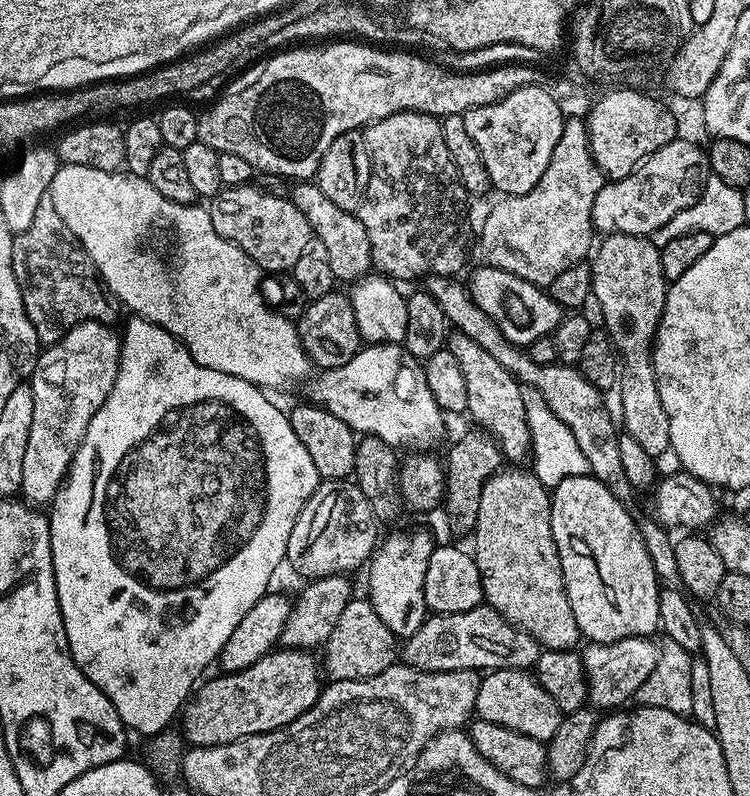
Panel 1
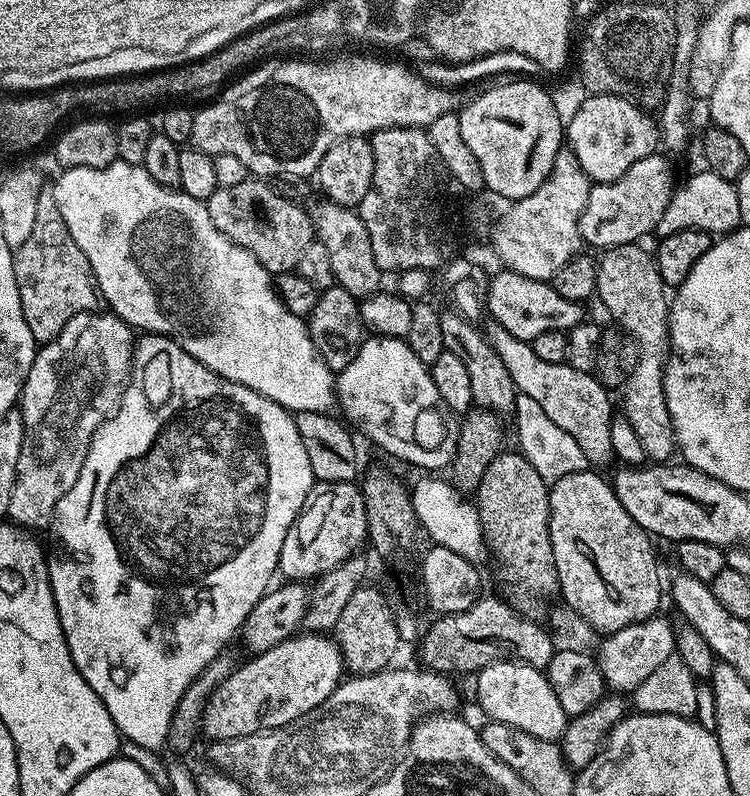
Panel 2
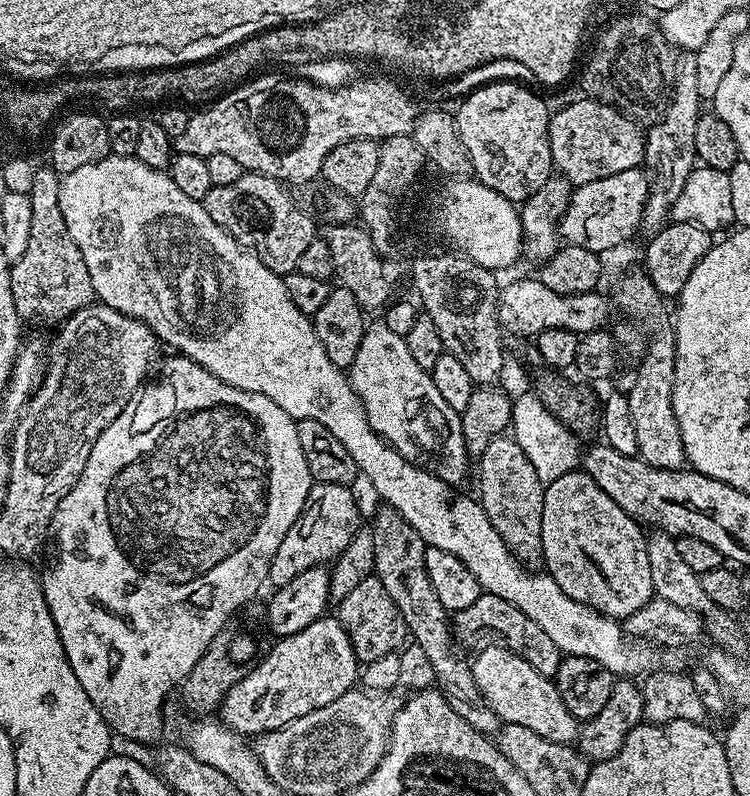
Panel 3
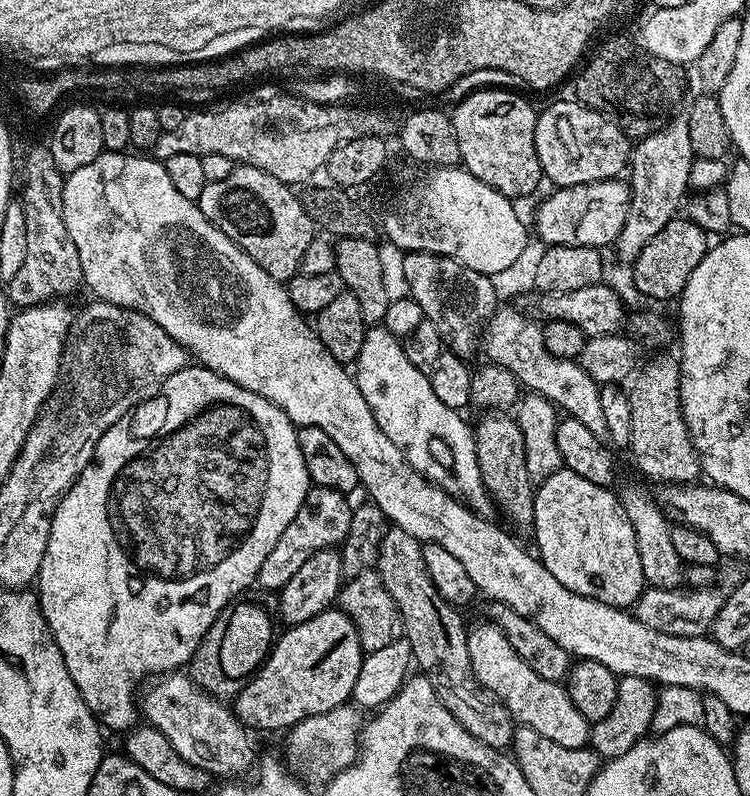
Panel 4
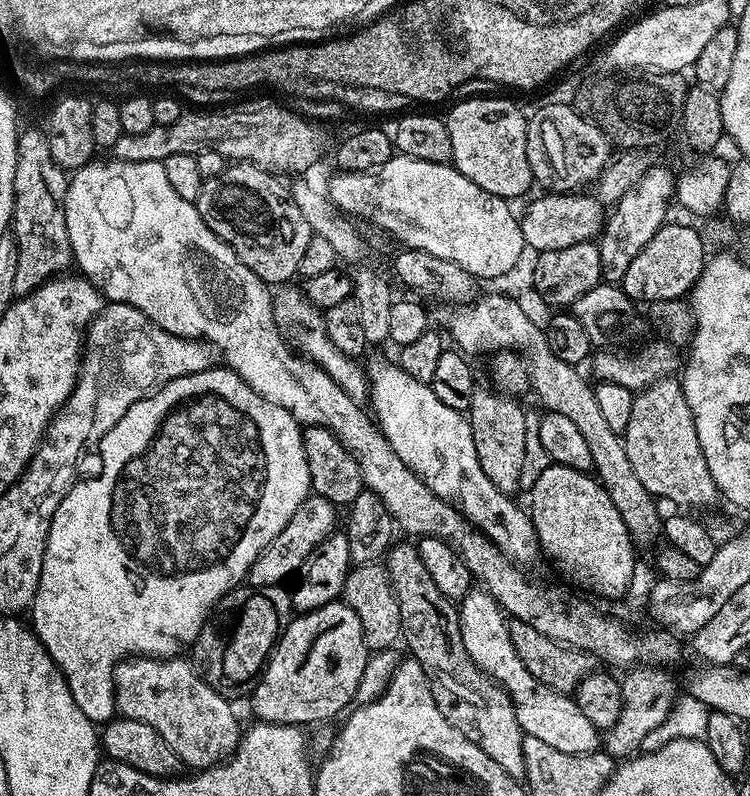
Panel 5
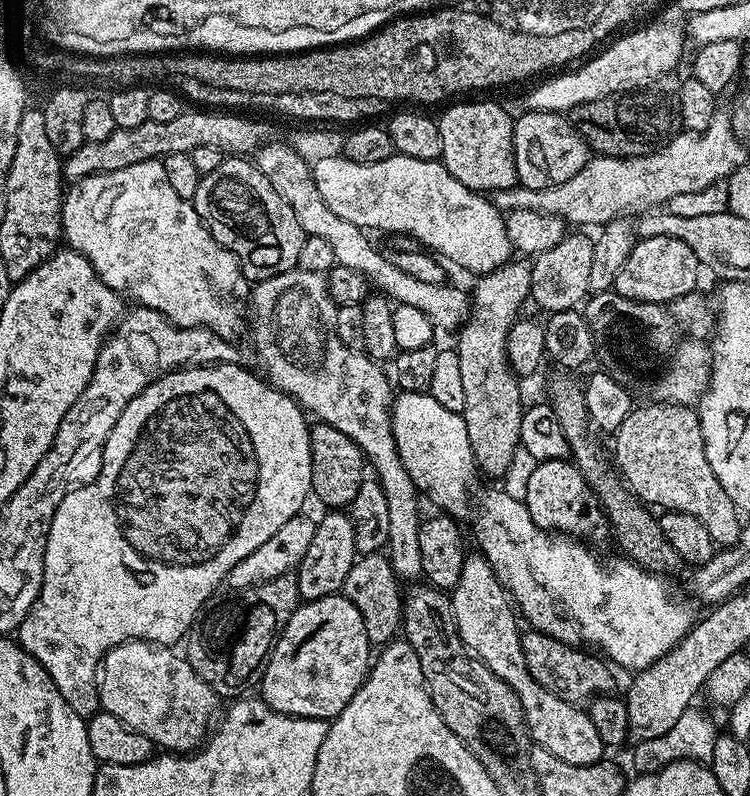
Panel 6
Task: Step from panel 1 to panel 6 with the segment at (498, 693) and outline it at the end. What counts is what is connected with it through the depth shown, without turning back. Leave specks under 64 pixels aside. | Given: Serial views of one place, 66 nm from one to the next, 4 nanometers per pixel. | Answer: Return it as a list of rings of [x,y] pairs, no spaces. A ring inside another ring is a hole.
[[[482,554],[475,555],[465,555],[462,578],[458,578],[458,586],[450,590],[461,642],[473,656],[477,656],[487,668],[498,674],[498,678],[502,678],[502,682],[506,682],[514,694],[518,694],[518,702],[522,702],[528,723],[529,737],[539,747],[550,750],[554,758],[562,758],[562,762],[570,762],[574,766],[590,766],[605,759],[604,743],[602,738],[598,738],[598,730],[594,730],[594,722],[590,722],[587,711],[570,702],[562,702],[558,694],[550,694],[546,686],[534,682],[534,674],[530,674],[522,654],[522,628],[516,625],[517,609],[490,562]]]

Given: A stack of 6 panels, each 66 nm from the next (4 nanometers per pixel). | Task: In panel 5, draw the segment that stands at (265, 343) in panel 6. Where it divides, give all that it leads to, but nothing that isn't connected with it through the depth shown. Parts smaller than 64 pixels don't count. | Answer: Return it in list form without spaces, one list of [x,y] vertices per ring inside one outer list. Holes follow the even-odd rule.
[[[280,286],[275,289],[272,298],[272,309],[276,312],[276,326],[284,333],[284,339],[299,355],[309,359],[313,364],[331,374],[344,387],[351,400],[360,402],[369,395],[370,385],[363,367],[359,368],[357,361],[351,356],[342,354],[334,342],[328,337],[328,327],[324,321],[324,313],[315,308],[310,298],[305,296],[299,287]]]

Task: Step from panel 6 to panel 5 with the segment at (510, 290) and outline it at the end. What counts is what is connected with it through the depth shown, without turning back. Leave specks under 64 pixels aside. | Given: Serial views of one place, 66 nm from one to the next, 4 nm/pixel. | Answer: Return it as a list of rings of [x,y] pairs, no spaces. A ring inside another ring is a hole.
[[[477,387],[471,406],[466,413],[468,425],[474,438],[474,450],[478,454],[478,466],[498,490],[509,494],[521,491],[522,462],[526,450],[526,430],[530,420],[524,417],[520,409],[521,401],[503,392],[497,392],[491,387]]]

